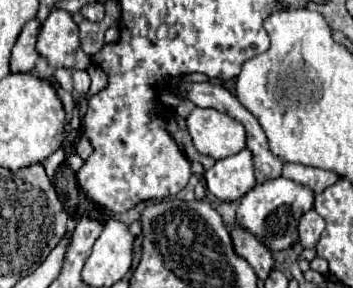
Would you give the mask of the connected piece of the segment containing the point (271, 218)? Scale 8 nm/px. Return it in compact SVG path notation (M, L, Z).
M277 177L273 181L257 183L251 191L247 191L239 199L239 207L235 215L237 215L239 225L245 231L249 231L253 237L257 237L261 245L269 247L271 251L283 251L283 249L293 247L299 241L297 223L301 215L309 209L313 209L313 191L291 179Z

